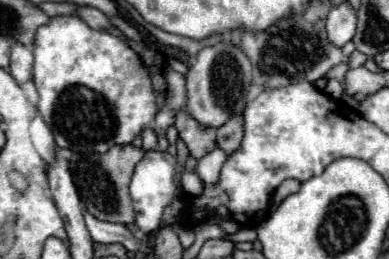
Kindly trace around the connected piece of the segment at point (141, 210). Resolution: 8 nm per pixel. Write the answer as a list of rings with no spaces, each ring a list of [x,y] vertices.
[[[150,150],[150,152],[144,154],[144,158],[138,162],[138,166],[134,170],[134,176],[132,176],[132,182],[130,182],[130,196],[132,196],[132,202],[134,202],[134,210],[136,210],[136,224],[146,234],[158,230],[162,212],[176,194],[174,168],[176,168],[174,156],[170,156],[168,152]]]

